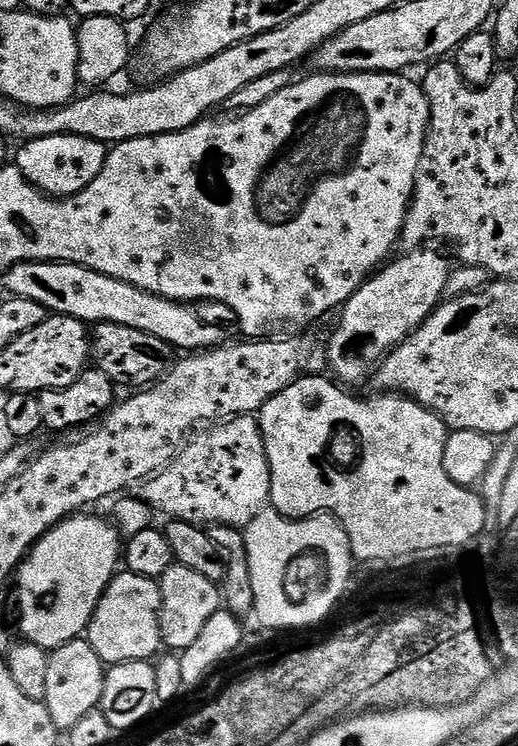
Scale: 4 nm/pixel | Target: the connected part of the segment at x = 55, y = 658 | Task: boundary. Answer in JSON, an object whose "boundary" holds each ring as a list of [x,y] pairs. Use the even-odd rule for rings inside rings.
{"boundary":[[[87,639],[71,640],[61,648],[51,649],[46,698],[42,703],[50,710],[50,718],[54,718],[57,730],[73,728],[83,715],[100,707],[105,671],[104,661],[94,654],[94,646],[90,646]]]}

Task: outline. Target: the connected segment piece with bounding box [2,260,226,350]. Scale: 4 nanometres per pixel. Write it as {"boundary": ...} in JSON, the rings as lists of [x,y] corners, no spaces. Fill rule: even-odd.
{"boundary":[[[28,260],[25,264],[16,264],[8,269],[3,273],[2,280],[9,297],[30,298],[30,302],[38,302],[38,306],[47,308],[49,313],[78,318],[89,326],[102,323],[130,326],[134,330],[154,334],[154,338],[162,338],[162,342],[172,345],[176,350],[218,348],[226,340],[218,325],[203,324],[188,309],[191,307],[187,303],[143,292],[141,288],[106,274],[98,274],[98,270],[90,270],[86,266]]]}

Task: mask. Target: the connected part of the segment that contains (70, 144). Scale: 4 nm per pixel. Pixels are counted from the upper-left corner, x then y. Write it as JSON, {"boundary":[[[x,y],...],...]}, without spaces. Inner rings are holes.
{"boundary":[[[51,136],[25,140],[19,147],[20,149],[17,152],[15,149],[14,152],[14,166],[22,170],[25,178],[39,192],[57,198],[73,196],[86,190],[86,186],[90,186],[90,182],[98,178],[109,154],[109,149],[102,142],[81,136]]]}

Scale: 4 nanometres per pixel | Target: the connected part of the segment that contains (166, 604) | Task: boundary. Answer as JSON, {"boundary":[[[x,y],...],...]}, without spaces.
{"boundary":[[[173,562],[170,570],[162,574],[160,585],[160,642],[165,649],[179,654],[189,648],[197,640],[198,634],[210,622],[215,612],[221,611],[222,592],[217,581],[206,578],[206,574],[198,574],[198,570],[190,570],[190,566],[182,566]]]}

